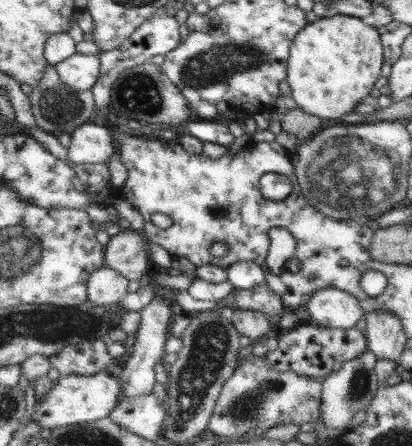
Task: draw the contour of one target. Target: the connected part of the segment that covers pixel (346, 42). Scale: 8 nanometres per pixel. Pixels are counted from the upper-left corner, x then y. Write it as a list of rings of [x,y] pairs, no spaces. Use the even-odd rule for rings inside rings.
[[[340,16],[317,18],[302,28],[292,39],[288,60],[286,60],[286,84],[290,88],[290,98],[306,114],[323,118],[326,124],[340,124],[340,116],[356,112],[359,102],[364,100],[380,77],[380,66],[383,64],[382,47],[378,32],[372,26],[366,26],[358,18]]]

